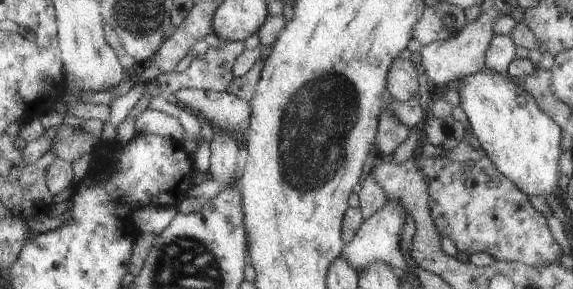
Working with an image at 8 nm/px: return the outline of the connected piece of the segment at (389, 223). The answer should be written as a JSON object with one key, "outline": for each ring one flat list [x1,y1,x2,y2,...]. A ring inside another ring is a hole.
{"outline":[[387,200,377,212,373,212,373,214,369,215,369,218,363,219,361,226,359,226,349,242,342,243,341,256,345,258,345,262,353,270,357,271,363,268,363,266,367,266,373,260,385,262,385,264,389,264,398,272,408,270,408,258,402,254,401,248,399,248,405,216,407,216,407,212,401,208,399,202]]}

